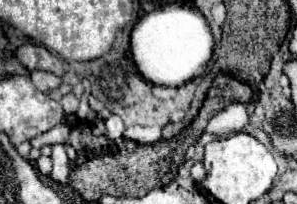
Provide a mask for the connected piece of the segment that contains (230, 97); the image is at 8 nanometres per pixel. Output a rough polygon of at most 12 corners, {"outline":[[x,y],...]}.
{"outline":[[217,74],[199,116],[183,132],[203,132],[227,104],[249,102],[253,90]]}

